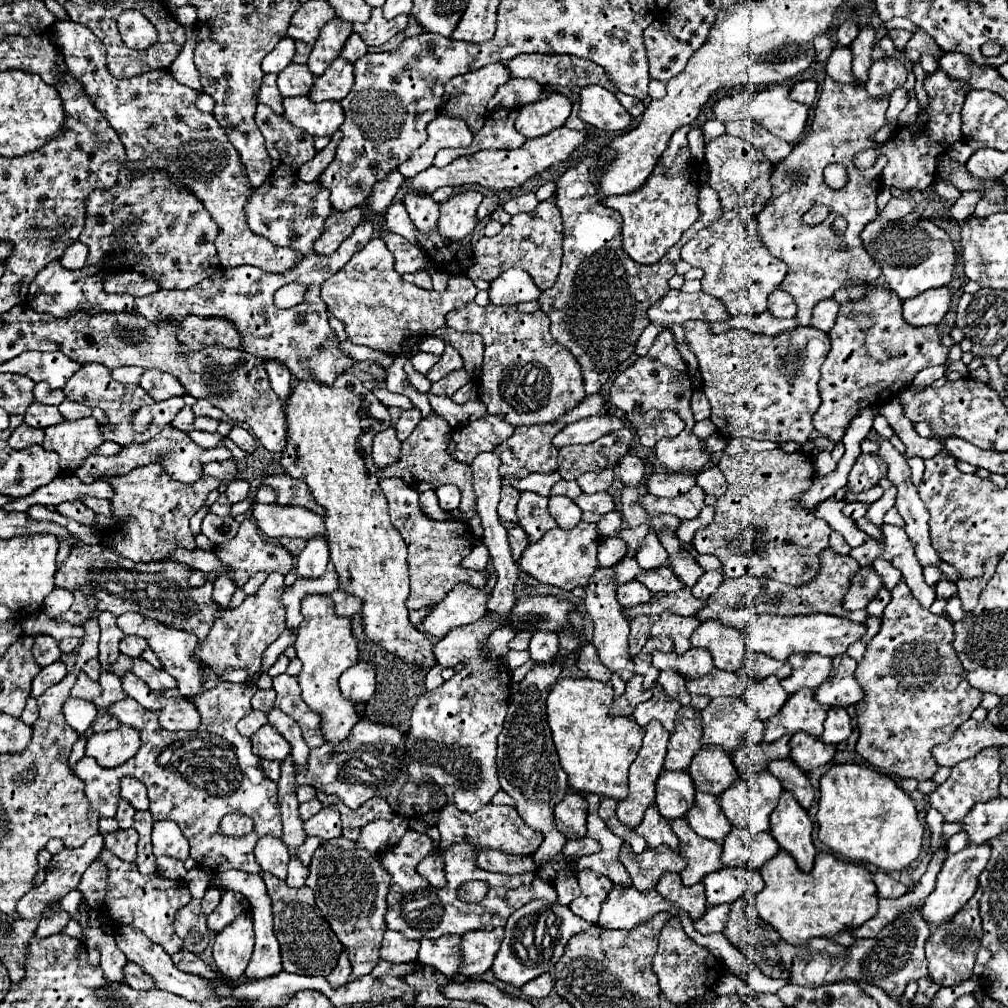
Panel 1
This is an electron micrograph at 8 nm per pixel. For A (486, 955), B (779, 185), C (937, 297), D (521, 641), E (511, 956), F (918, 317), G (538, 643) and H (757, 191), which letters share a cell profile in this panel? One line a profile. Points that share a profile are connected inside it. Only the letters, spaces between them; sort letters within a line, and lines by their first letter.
A
B
C F
D
E
G
H

